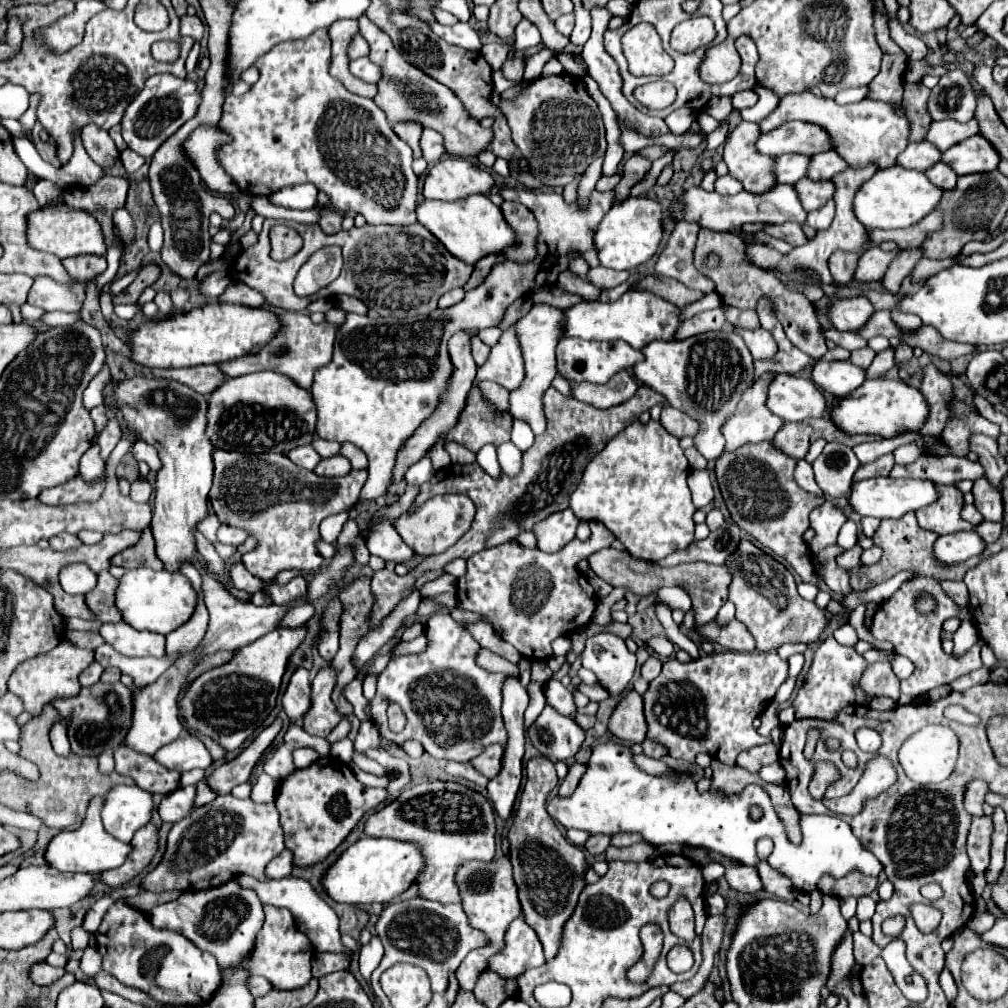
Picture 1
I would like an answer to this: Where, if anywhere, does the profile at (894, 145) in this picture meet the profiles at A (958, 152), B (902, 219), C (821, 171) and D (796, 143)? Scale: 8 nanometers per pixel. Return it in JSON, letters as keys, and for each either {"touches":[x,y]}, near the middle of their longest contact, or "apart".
{"A":"apart","B":{"touches":[887,166]},"C":{"touches":[841,156]},"D":{"touches":[805,122]}}

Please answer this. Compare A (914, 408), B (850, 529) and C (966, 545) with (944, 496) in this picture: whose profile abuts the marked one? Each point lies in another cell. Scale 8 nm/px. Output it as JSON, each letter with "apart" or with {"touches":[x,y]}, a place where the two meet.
{"A":"apart","B":"apart","C":{"touches":[956,531]}}

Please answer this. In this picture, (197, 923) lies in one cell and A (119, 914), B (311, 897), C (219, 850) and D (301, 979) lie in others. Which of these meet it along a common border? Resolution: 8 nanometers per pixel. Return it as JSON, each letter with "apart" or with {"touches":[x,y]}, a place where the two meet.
{"A":{"touches":[189,940]},"B":{"touches":[249,889]},"C":{"touches":[209,887]},"D":{"touches":[256,934]}}

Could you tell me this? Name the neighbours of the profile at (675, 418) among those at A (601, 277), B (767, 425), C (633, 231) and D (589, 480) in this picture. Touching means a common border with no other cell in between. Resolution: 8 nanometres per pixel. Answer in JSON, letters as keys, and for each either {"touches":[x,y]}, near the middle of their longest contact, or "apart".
{"A":"apart","B":"apart","C":"apart","D":{"touches":[668,430]}}

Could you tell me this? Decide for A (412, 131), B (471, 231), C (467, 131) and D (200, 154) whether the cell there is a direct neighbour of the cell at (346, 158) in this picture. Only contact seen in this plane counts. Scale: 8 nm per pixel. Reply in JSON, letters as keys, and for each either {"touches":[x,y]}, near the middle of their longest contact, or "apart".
{"A":{"touches":[403,141]},"B":{"touches":[415,212]},"C":{"touches":[382,111]},"D":{"touches":[218,158]}}

